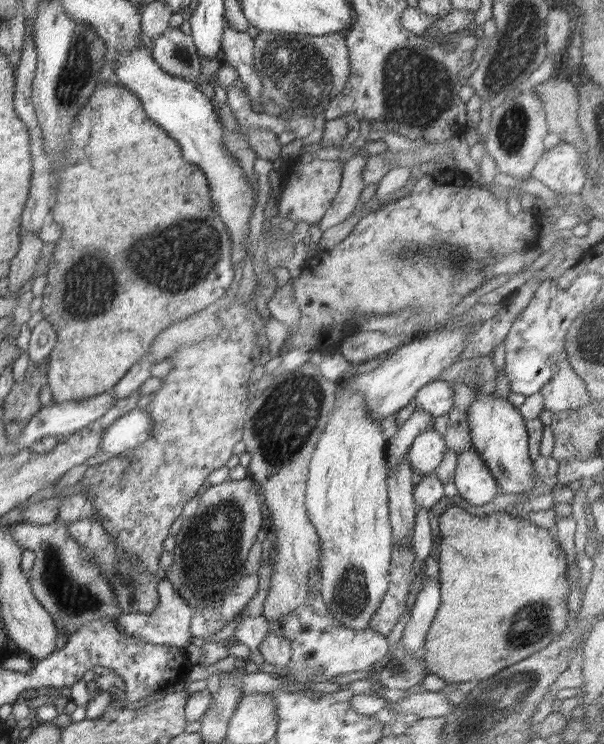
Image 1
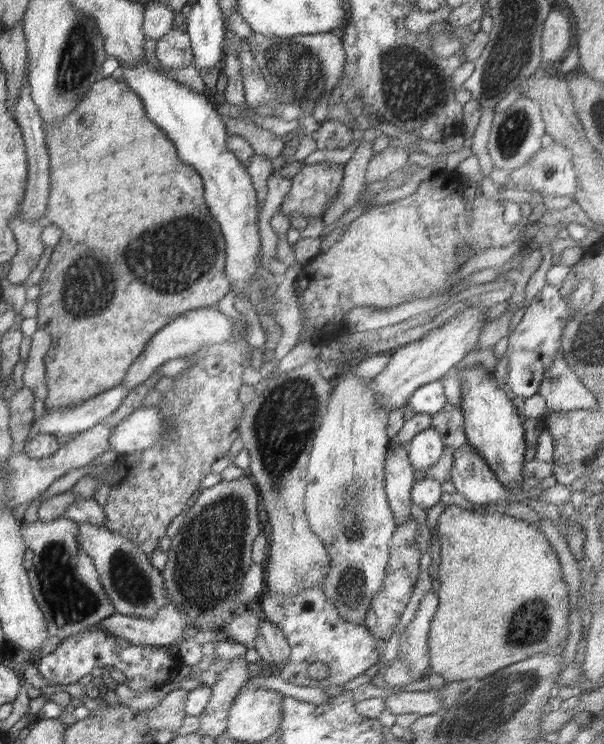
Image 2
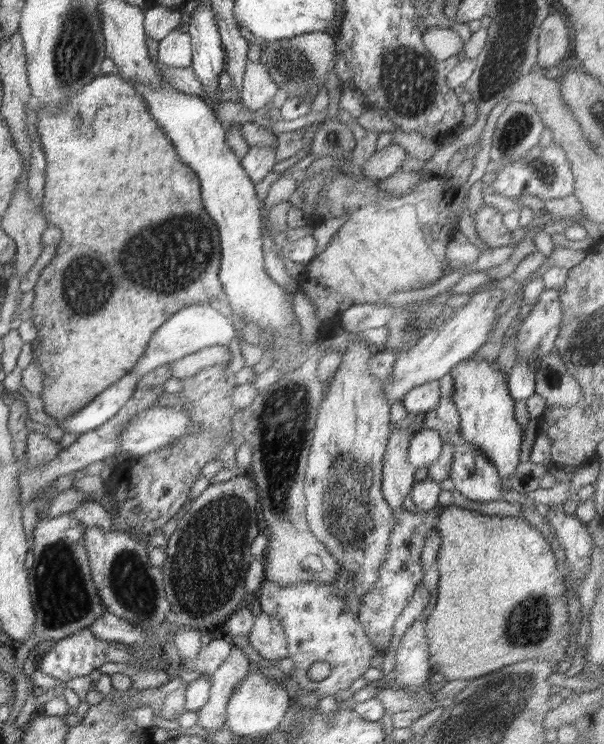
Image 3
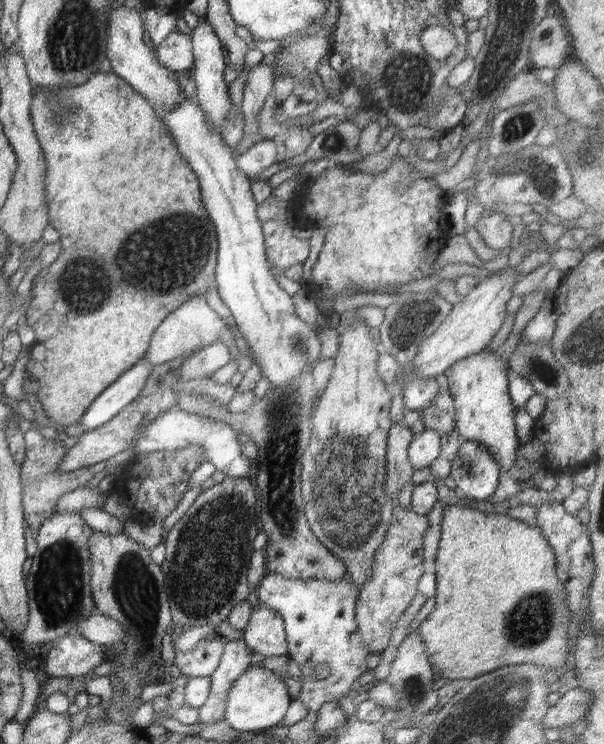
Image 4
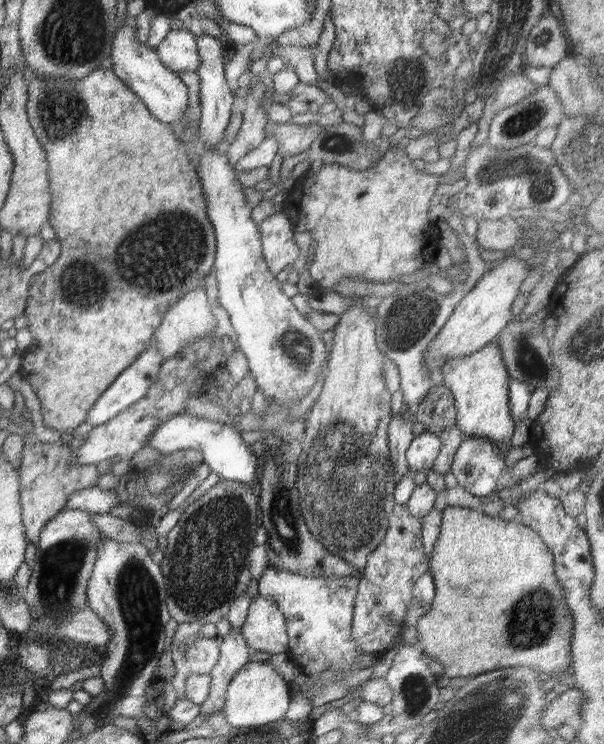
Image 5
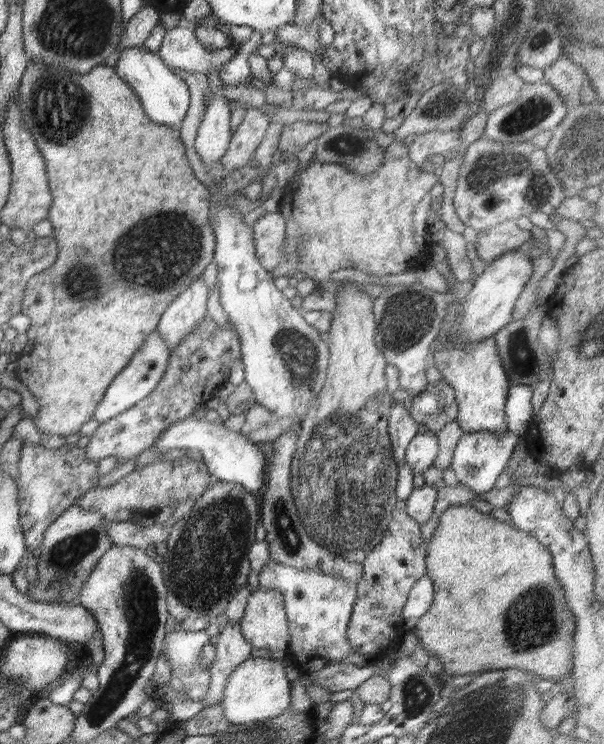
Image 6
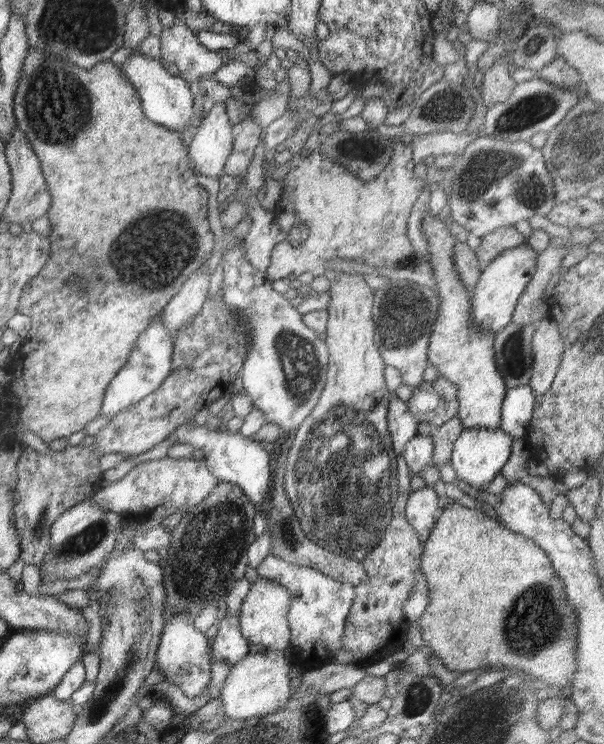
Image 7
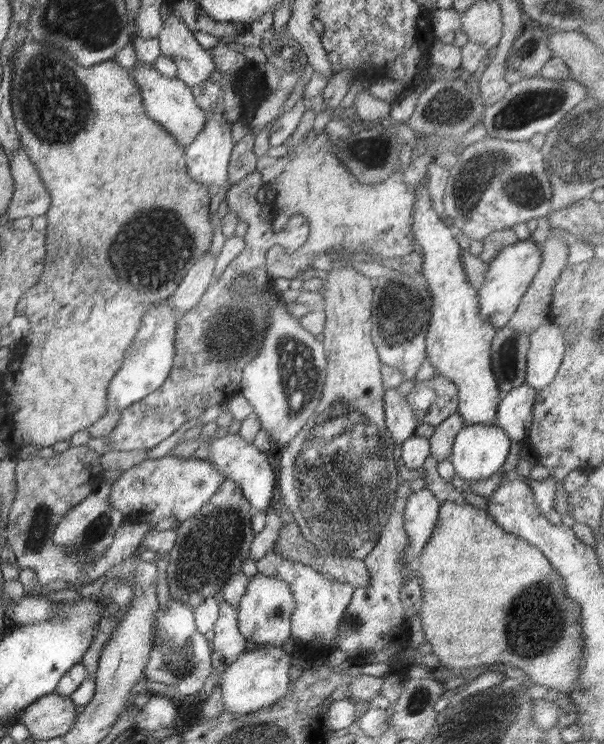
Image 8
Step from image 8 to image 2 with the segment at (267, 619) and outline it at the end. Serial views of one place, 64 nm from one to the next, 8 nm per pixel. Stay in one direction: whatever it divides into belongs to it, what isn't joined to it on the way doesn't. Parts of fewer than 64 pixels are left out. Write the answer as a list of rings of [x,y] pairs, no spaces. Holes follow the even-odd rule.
[[[261,620],[253,647],[265,665],[278,665],[289,658],[291,648],[280,627],[273,622]]]

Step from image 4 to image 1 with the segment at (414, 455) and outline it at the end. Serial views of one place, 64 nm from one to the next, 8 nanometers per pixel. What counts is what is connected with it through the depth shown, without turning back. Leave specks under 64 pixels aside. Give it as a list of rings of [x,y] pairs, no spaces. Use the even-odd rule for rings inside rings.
[[[430,428],[418,435],[414,442],[411,442],[407,459],[415,472],[420,472],[424,476],[432,475],[436,467],[442,462],[447,450],[442,435]]]

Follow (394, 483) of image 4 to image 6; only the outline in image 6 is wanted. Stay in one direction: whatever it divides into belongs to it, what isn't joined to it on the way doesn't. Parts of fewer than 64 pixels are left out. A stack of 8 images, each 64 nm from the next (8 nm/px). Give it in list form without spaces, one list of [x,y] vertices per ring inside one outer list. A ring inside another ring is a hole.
[[[393,404],[388,418],[388,430],[391,436],[393,457],[398,466],[405,457],[405,450],[409,442],[417,435],[418,425],[409,414],[407,404]]]

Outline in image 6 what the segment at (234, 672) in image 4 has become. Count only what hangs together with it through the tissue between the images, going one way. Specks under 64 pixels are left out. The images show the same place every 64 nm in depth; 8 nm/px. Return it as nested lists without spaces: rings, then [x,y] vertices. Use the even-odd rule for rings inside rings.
[[[228,620],[217,636],[216,654],[209,666],[211,685],[209,686],[204,707],[220,703],[225,695],[225,684],[230,673],[247,658],[251,657],[253,646],[241,633],[241,626]]]

